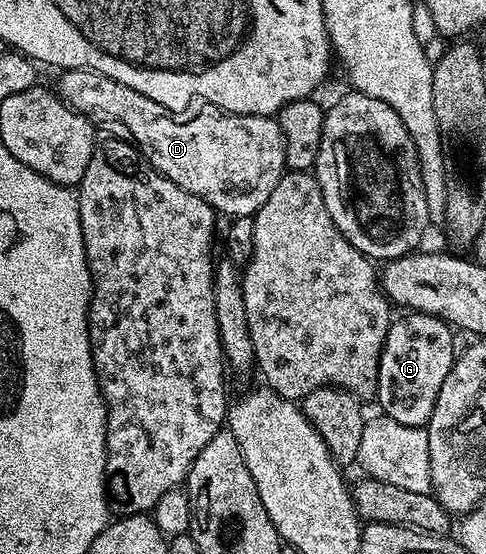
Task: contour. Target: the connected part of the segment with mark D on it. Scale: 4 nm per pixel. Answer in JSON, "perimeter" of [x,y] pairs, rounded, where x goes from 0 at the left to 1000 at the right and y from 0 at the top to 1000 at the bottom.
{"perimeter":[[[175,121],[126,126],[123,144],[111,152],[111,162],[126,182],[160,204],[175,208],[191,226],[228,240],[237,249],[267,255],[272,264],[305,289],[305,294],[329,316],[358,327],[374,341],[416,356],[436,379],[455,390],[525,390],[527,381],[564,348],[564,334],[588,312],[588,276],[584,249],[574,220],[556,208],[471,208],[469,202],[420,190],[414,200],[344,200],[325,182],[276,168],[259,153],[235,146],[200,128]]]}

